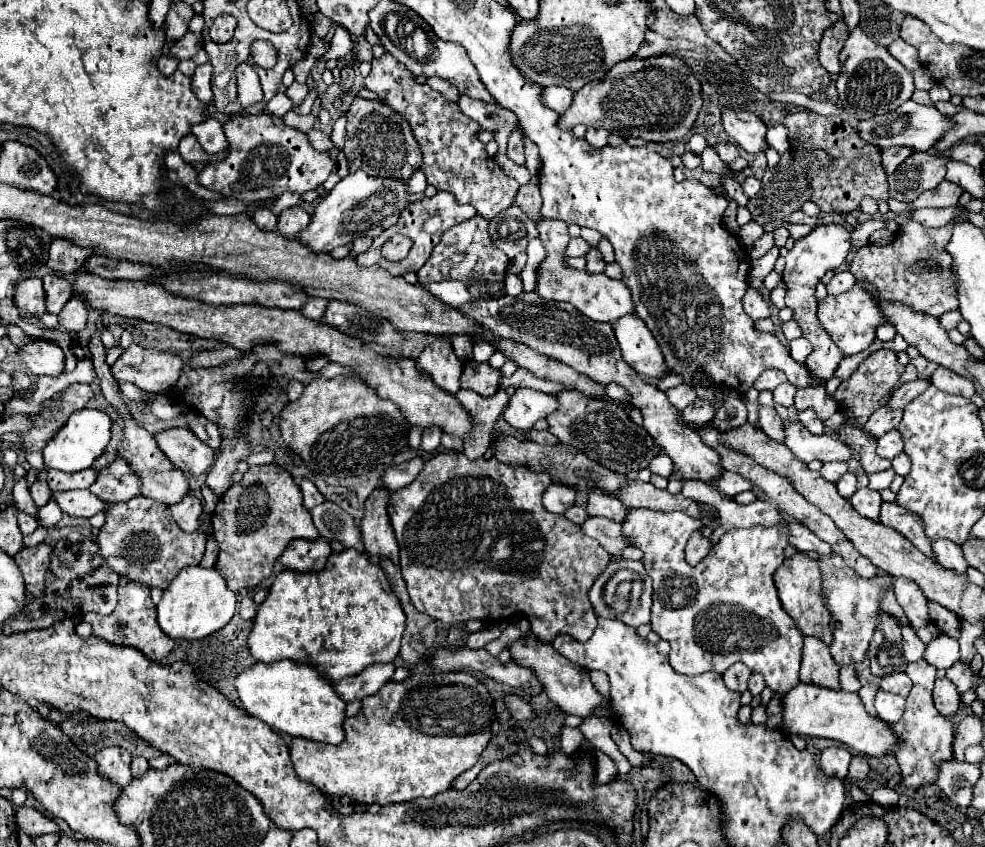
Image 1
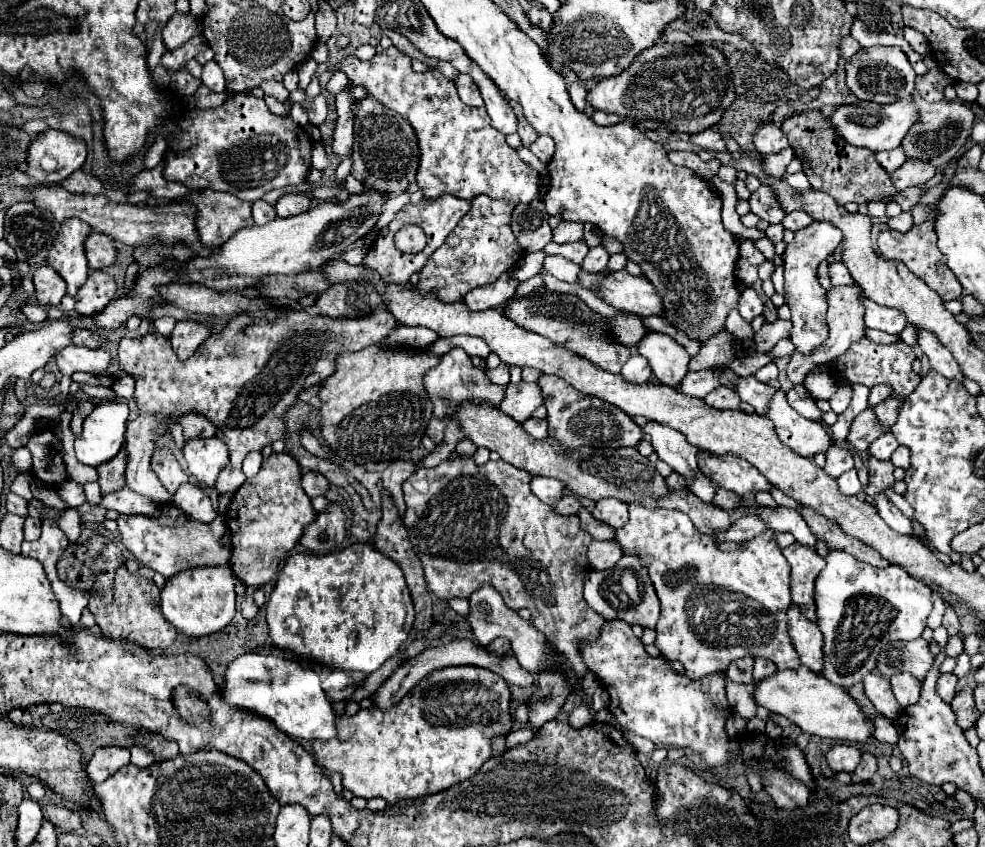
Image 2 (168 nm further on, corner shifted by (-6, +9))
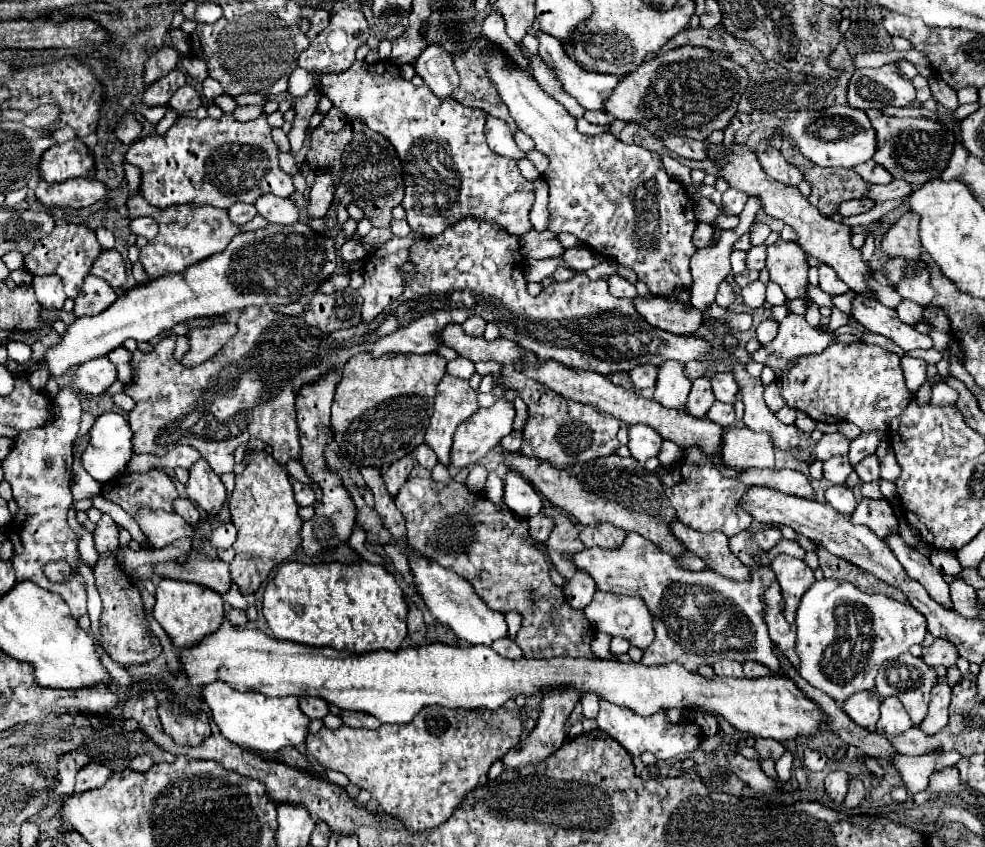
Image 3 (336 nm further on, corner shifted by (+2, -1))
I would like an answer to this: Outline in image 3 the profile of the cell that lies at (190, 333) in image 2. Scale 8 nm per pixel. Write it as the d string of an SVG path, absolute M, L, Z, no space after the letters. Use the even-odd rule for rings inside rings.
M216 323L212 327L196 327L188 333L190 351L182 359L182 365L200 365L202 361L214 357L218 349L226 345L230 337L238 331L236 323Z

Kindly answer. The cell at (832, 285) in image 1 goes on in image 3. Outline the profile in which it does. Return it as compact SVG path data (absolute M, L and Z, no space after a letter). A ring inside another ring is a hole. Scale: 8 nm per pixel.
M820 265L818 267L820 273L820 289L830 293L830 295L840 295L840 293L848 293L850 289L846 289L846 283L834 273L834 269L830 269L830 265Z

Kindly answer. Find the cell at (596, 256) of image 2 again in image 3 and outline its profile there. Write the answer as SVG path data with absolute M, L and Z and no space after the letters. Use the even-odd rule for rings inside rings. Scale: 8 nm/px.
M602 261L602 263L598 263L596 267L592 267L592 269L586 271L586 275L588 275L590 279L608 279L608 277L612 277L612 275L616 275L616 273L618 273L618 271L616 271L614 261Z

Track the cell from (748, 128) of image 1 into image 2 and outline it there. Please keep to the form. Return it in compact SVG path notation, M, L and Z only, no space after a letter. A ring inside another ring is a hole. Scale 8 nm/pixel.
M772 121L756 125L756 129L754 129L754 133L752 133L752 143L754 143L756 151L760 151L760 153L764 153L764 155L766 155L766 153L778 153L778 151L782 151L784 147L788 147L786 135L784 135L782 129L780 129L776 123L772 123Z

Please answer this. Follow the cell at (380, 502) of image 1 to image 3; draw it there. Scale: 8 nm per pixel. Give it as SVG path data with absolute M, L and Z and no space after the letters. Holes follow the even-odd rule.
M406 455L406 457L402 457L402 459L394 461L394 463L388 467L388 471L384 473L386 489L390 491L390 495L392 495L392 497L396 497L398 489L400 489L400 487L402 487L402 483L408 479L408 475L410 475L412 467L414 467L414 457L412 457L412 455Z

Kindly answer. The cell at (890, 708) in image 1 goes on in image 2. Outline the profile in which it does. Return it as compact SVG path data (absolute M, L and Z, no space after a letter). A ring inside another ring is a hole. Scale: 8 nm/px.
M866 673L864 675L864 689L870 701L874 703L876 711L884 713L888 719L896 719L902 713L902 707L898 707L898 701L894 699L894 693L890 691L890 681L878 673Z

